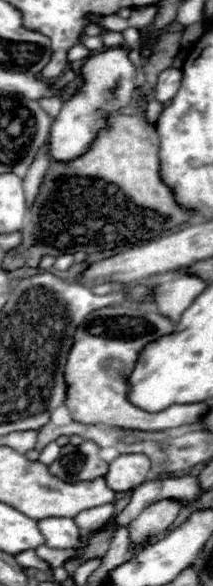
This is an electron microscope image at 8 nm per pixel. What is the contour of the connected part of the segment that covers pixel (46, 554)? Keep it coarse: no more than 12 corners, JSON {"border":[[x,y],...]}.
{"border":[[37,547],[39,559],[47,561],[51,569],[65,565],[71,549]]}

